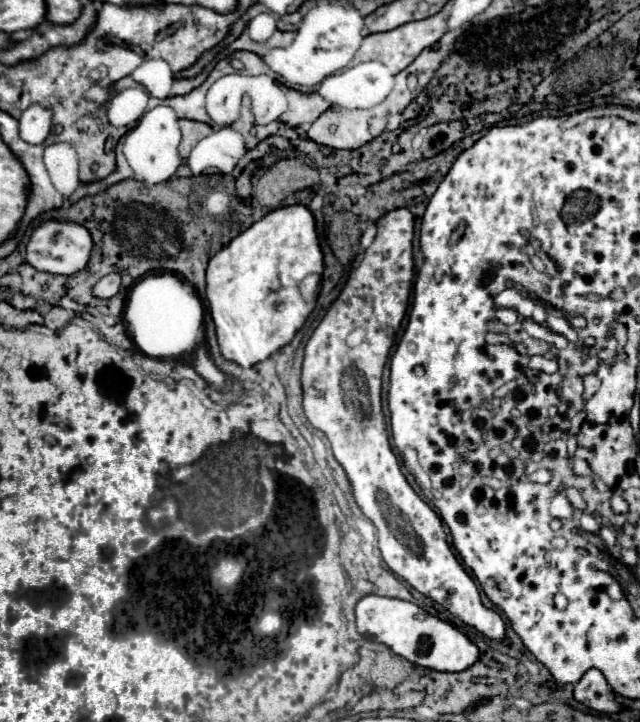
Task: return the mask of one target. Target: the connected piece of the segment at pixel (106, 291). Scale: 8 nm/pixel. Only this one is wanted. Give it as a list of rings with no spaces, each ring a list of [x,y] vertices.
[[[112,272],[108,276],[102,276],[94,286],[92,286],[92,294],[98,298],[112,298],[116,296],[120,290],[120,274]]]

